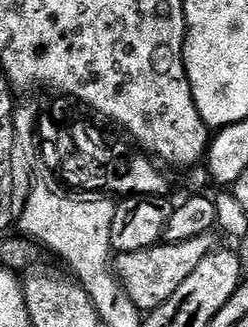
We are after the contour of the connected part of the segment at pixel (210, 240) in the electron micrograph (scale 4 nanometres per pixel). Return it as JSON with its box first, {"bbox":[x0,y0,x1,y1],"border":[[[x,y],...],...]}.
{"bbox":[115,233,219,311],"border":[[[204,233],[195,239],[187,239],[183,243],[158,243],[143,251],[131,251],[130,253],[117,253],[115,257],[115,272],[117,280],[131,295],[131,303],[143,311],[152,311],[167,303],[171,295],[175,295],[176,289],[184,283],[191,271],[207,259],[214,249],[218,248],[219,241],[216,241],[213,233]]]}

